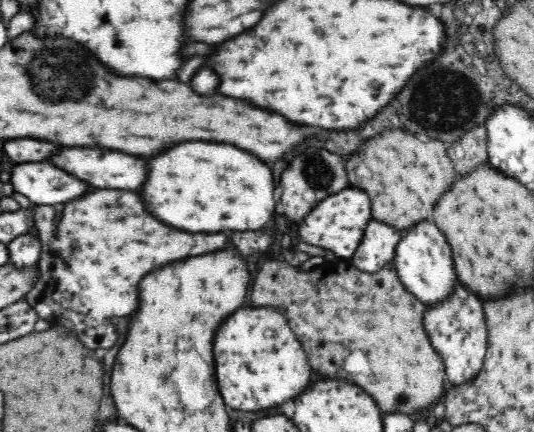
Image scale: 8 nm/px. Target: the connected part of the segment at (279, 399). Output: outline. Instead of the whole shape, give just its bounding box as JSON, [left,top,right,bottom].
[215,308,311,411]

